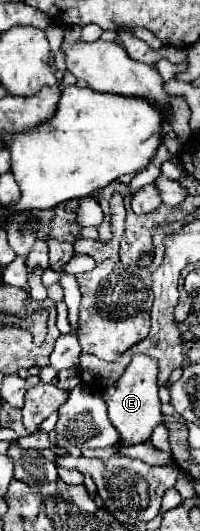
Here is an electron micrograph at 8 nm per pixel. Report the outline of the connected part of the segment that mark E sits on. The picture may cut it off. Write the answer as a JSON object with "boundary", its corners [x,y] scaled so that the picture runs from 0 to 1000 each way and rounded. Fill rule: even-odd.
{"boundary":[[[685,667],[685,670],[665,670],[625,704],[505,742],[505,750],[525,753],[535,772],[545,772],[545,791],[585,806],[605,832],[625,832],[635,840],[725,836],[755,825],[765,806],[785,798],[805,798],[815,780],[805,780],[805,753],[785,746],[785,734],[795,734],[785,682],[745,670]]]}

